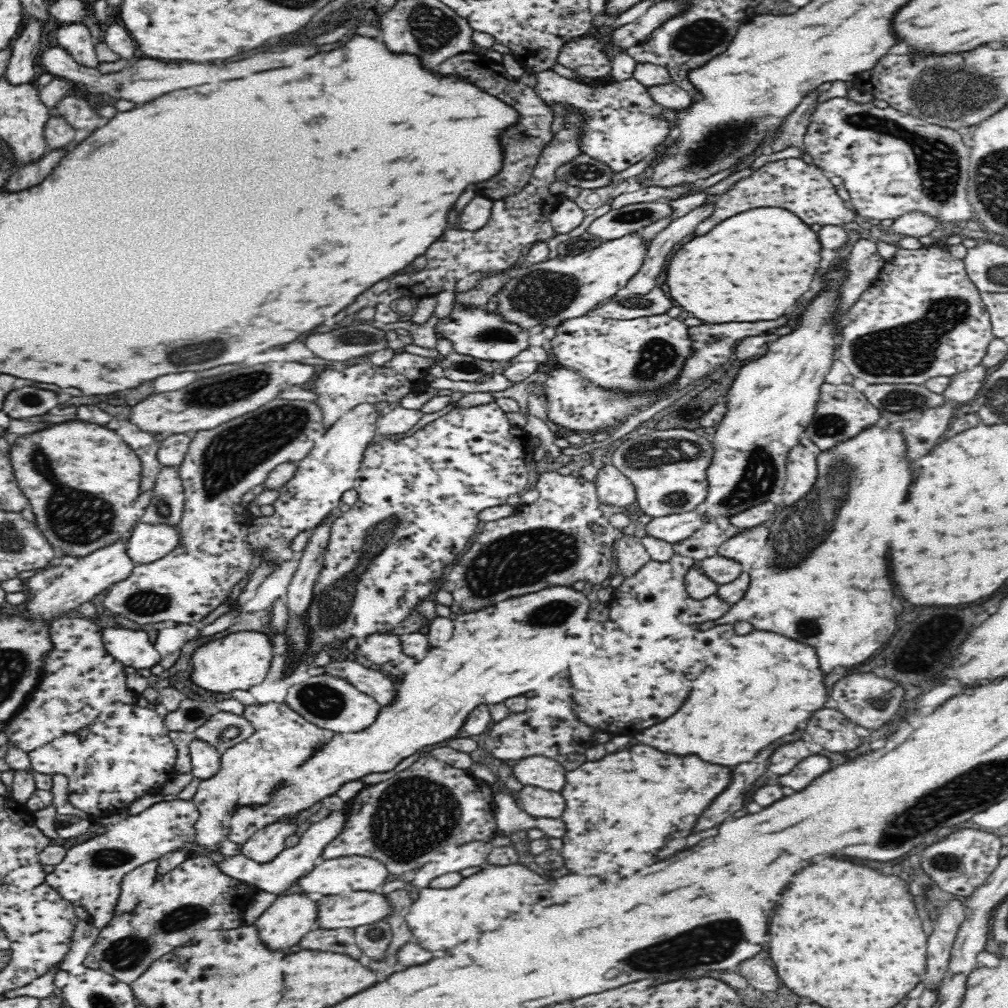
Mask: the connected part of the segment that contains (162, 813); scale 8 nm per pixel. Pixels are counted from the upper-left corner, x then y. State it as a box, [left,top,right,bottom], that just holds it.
[46,798,198,930]

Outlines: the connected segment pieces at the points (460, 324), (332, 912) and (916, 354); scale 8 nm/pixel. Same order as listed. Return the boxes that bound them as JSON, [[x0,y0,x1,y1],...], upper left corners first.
[[436,301,529,362],[318,892,392,928],[835,243,995,385]]

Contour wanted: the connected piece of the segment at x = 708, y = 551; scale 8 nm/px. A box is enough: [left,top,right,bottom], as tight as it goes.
[673,516,742,561]

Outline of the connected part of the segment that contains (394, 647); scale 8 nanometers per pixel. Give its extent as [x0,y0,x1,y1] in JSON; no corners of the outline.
[358,633,402,664]

